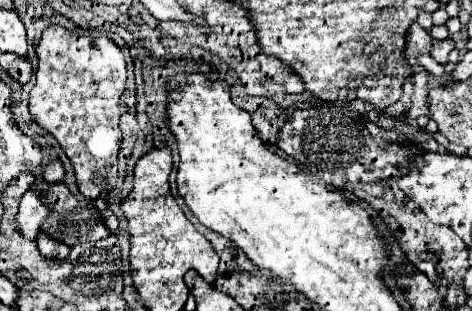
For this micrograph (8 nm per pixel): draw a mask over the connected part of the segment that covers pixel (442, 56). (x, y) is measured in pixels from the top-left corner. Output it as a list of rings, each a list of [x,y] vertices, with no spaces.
[[[448,37],[448,39],[442,39],[442,41],[434,41],[434,47],[432,47],[432,57],[446,65],[448,63],[448,53],[454,49],[454,41]]]

